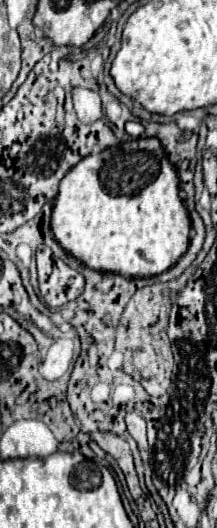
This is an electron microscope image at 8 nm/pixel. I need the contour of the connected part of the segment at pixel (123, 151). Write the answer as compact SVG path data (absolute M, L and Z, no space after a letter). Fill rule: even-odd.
M136 138L80 160L60 182L60 192L52 208L52 232L68 254L100 272L148 278L172 268L188 250L190 216L180 198L180 178L160 140Z

